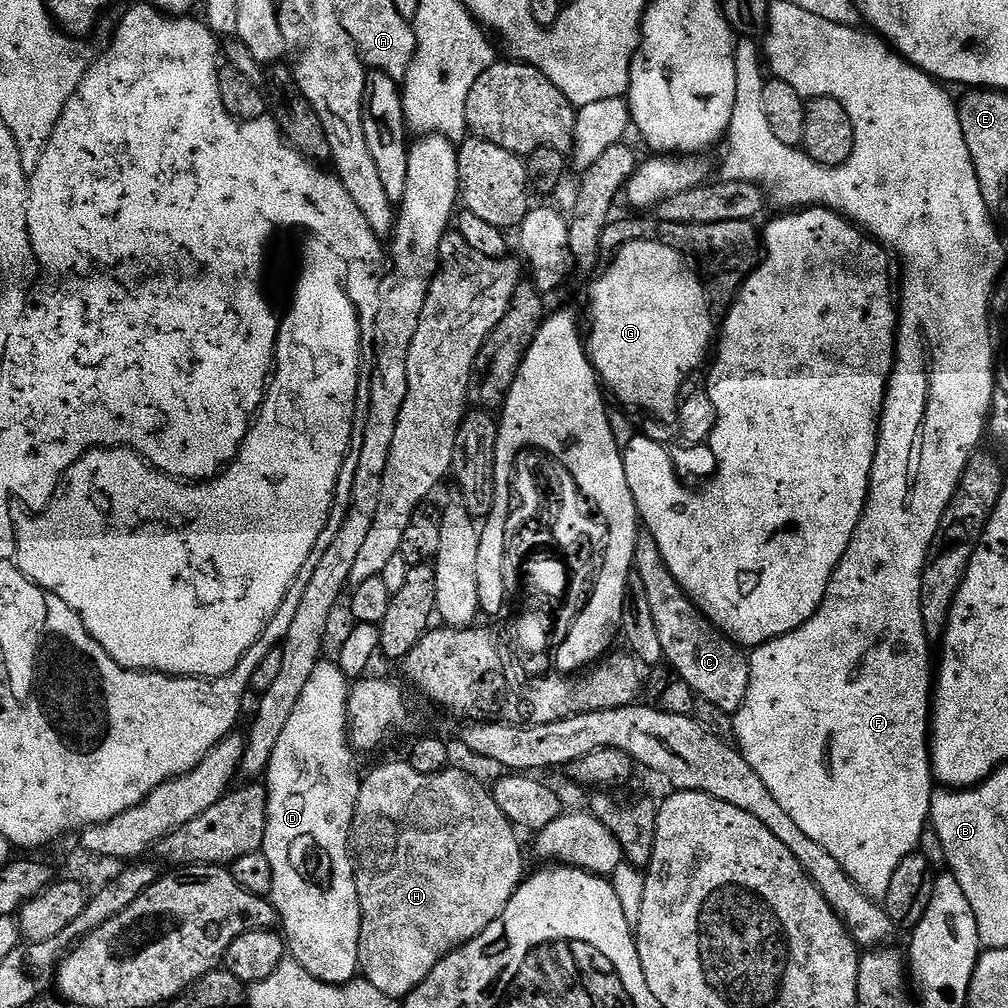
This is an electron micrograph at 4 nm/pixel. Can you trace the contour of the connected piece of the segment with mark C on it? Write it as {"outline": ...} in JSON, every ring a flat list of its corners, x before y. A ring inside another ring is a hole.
{"outline":[[646,530,640,533,634,558,634,570,638,578,642,578,667,667,686,681,699,699,712,702,723,712,736,713,743,706,750,686,748,656,696,609,682,586,678,586,674,574,670,574,662,558,662,550,658,550,658,542,654,542]]}

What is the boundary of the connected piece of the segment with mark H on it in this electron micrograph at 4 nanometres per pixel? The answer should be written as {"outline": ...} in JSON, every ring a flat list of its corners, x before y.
{"outline":[[407,762,400,764,384,764,381,768,373,770,369,776,365,775,360,781,360,793,354,810,354,822,352,823,351,851,354,853,354,871,356,873,356,889,358,890,358,902,360,903,360,941,358,942,358,958,360,959,360,972,363,979,370,981,382,994,386,994,394,1001,406,998,427,978,456,948,468,944,490,922,494,922,506,910,510,898,514,898,517,888,525,879,524,852,520,849,520,840,517,829,506,818,502,810,498,810,498,802,494,802,491,791,483,788,472,776,459,772,456,766,449,767,446,772,438,774,418,774]]}

